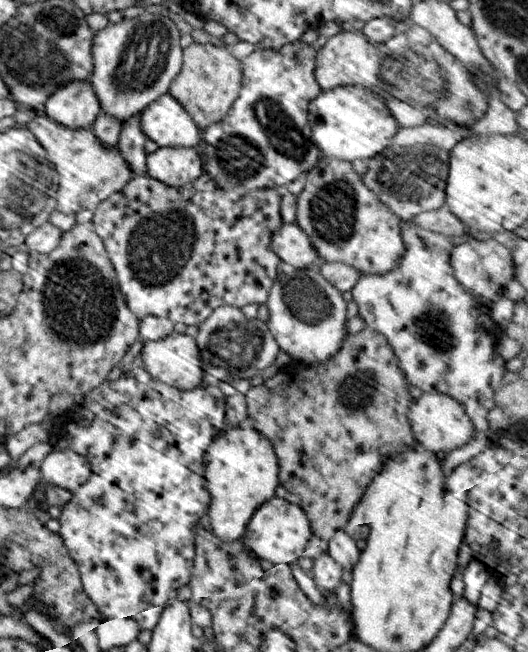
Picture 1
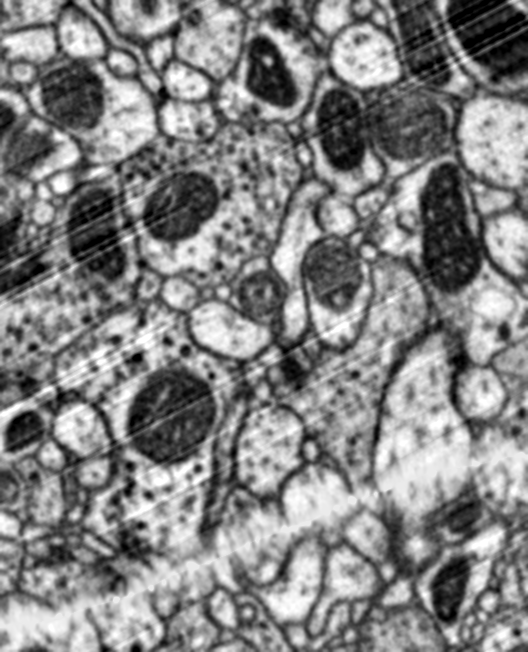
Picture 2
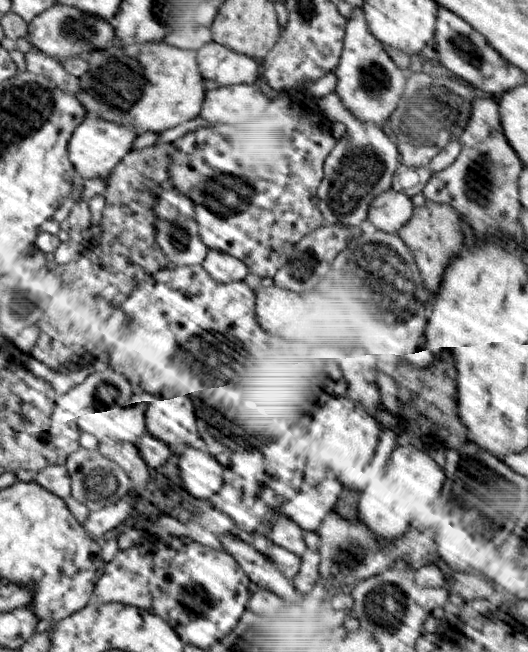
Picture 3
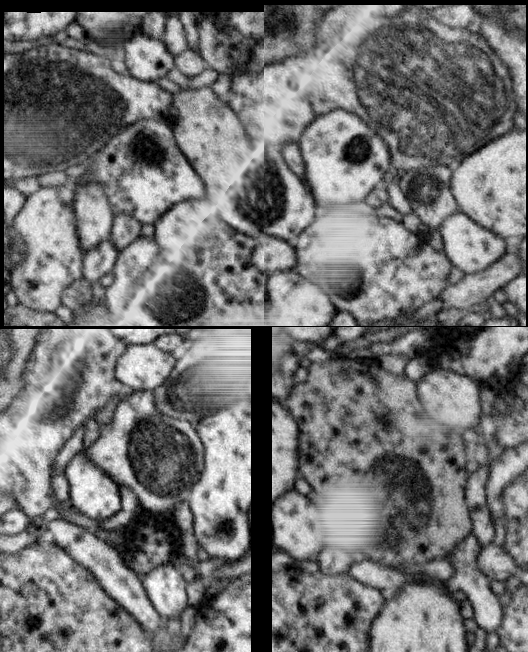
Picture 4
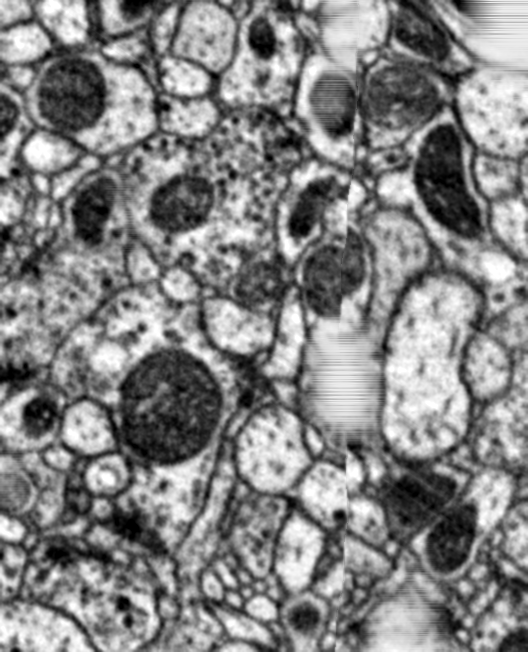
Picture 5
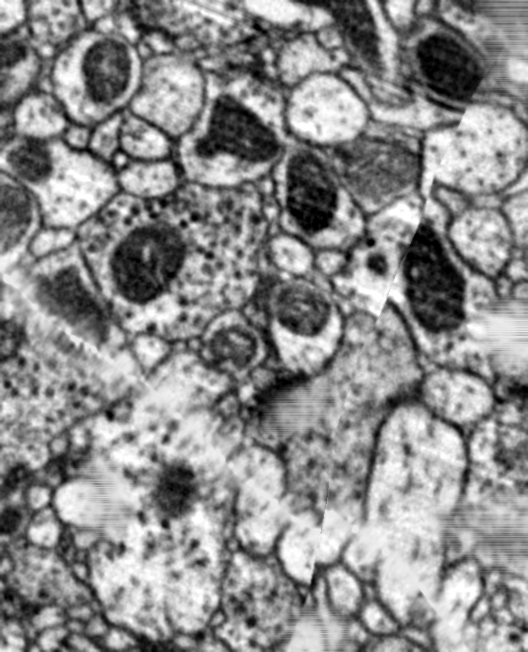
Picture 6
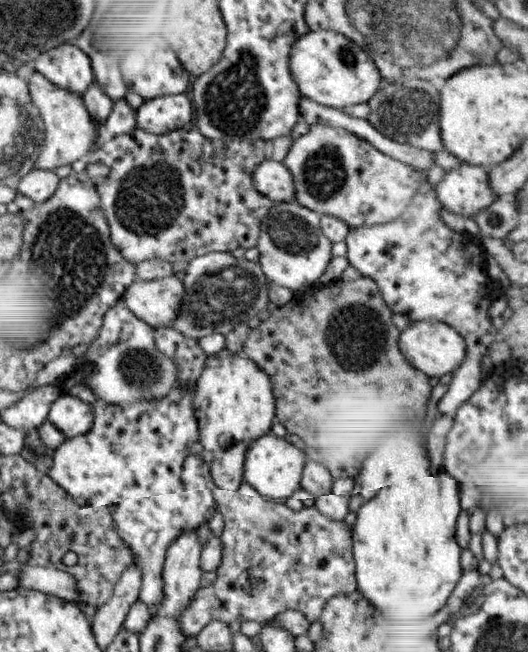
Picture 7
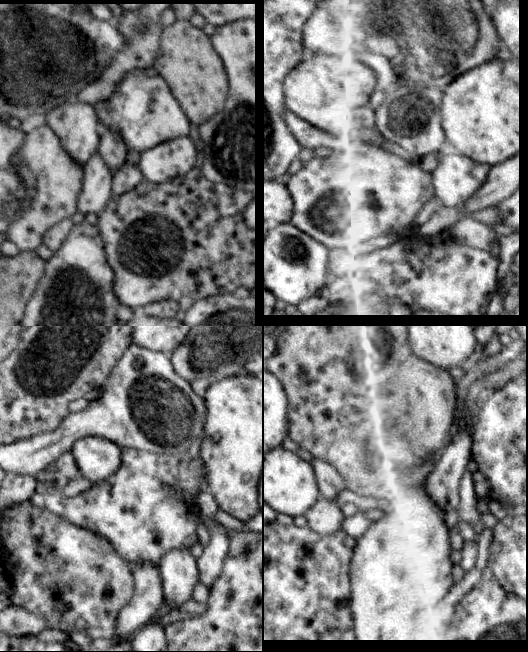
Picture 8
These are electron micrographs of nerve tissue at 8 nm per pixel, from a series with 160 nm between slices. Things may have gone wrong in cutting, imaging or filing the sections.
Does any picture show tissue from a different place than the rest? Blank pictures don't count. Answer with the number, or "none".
none

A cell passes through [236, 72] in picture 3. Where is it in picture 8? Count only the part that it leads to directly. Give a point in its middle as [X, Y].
[144, 110]

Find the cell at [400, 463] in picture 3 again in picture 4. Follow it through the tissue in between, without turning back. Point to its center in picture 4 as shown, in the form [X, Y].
[298, 527]

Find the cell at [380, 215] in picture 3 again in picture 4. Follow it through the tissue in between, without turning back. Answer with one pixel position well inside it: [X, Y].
[272, 256]

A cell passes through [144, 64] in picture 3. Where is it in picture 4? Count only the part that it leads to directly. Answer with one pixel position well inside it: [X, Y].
[47, 222]

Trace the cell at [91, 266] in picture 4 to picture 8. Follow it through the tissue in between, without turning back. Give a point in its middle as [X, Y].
[97, 184]

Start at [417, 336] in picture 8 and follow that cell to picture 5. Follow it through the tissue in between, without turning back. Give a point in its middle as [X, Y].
[487, 369]

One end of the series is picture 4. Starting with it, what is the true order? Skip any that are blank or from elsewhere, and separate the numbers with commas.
4, 8, 7, 1, 6, 2, 5, 3

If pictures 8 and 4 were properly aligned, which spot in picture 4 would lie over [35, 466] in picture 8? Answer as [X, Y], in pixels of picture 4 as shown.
[33, 505]

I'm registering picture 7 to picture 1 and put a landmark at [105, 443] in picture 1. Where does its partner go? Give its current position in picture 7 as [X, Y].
[108, 389]

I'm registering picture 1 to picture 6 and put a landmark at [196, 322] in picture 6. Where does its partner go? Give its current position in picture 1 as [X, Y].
[212, 310]

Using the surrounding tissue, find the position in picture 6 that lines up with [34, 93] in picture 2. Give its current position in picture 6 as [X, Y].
[2, 160]

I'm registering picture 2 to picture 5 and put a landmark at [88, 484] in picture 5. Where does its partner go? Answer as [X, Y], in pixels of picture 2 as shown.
[89, 485]

